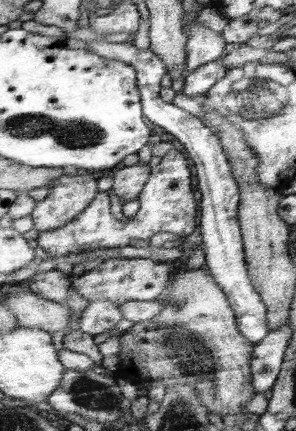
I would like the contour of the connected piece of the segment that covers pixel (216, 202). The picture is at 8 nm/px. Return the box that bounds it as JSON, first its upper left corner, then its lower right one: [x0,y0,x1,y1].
[87,41,268,345]

